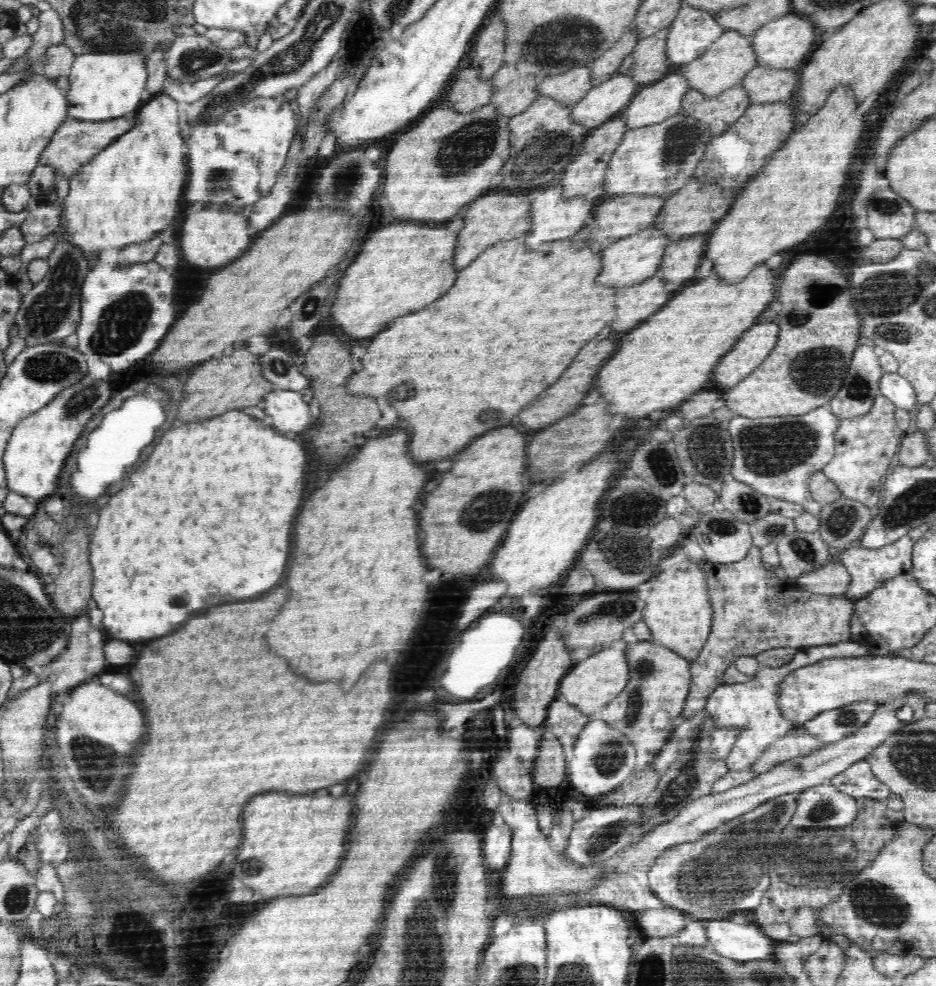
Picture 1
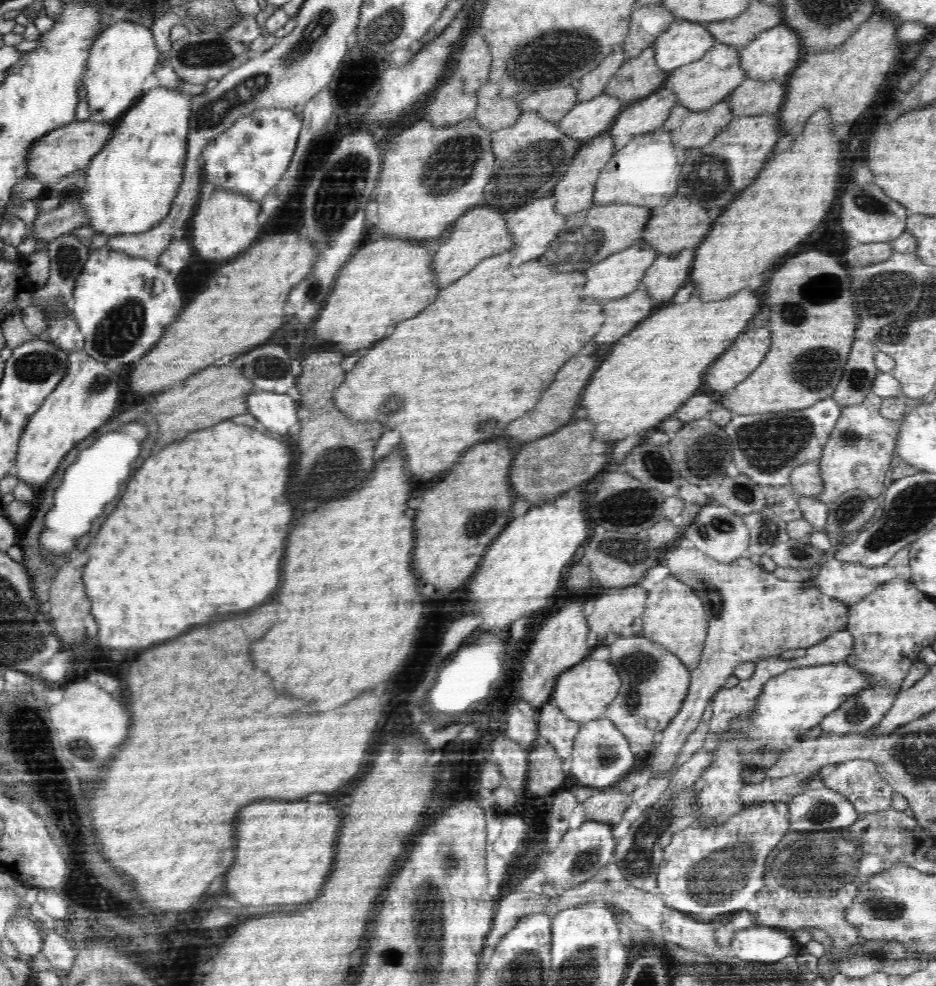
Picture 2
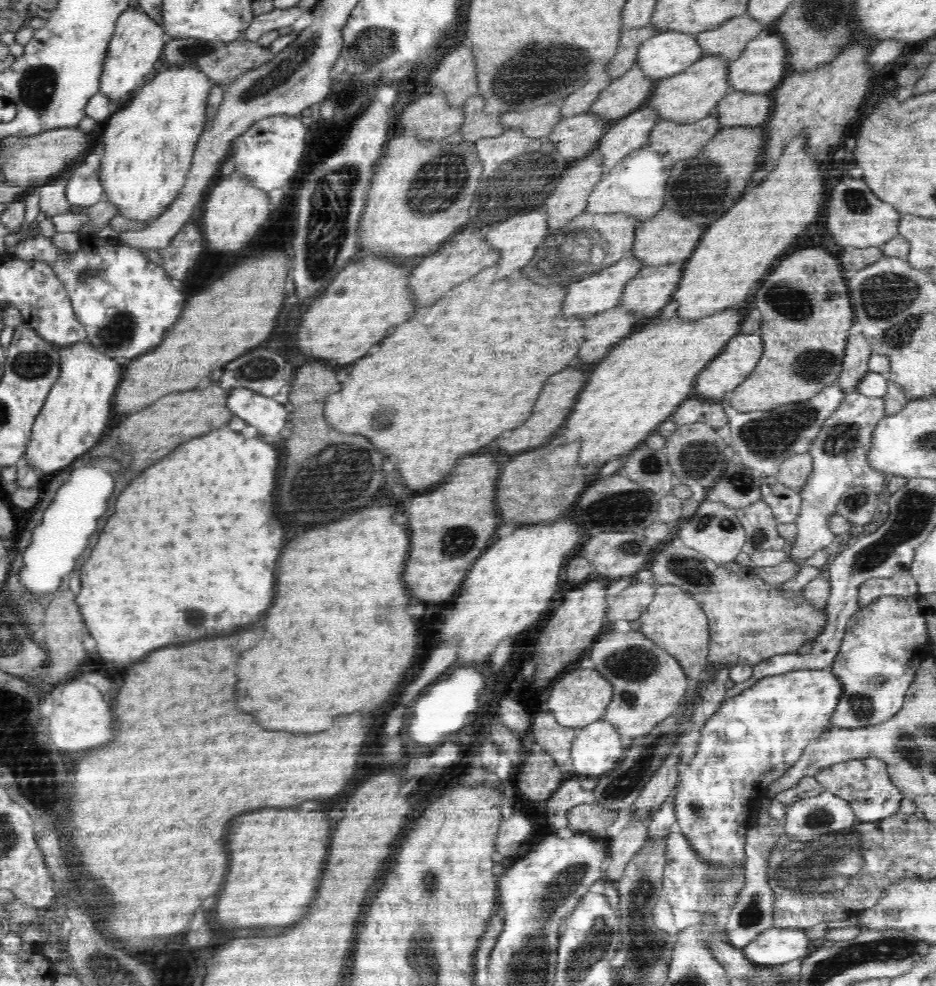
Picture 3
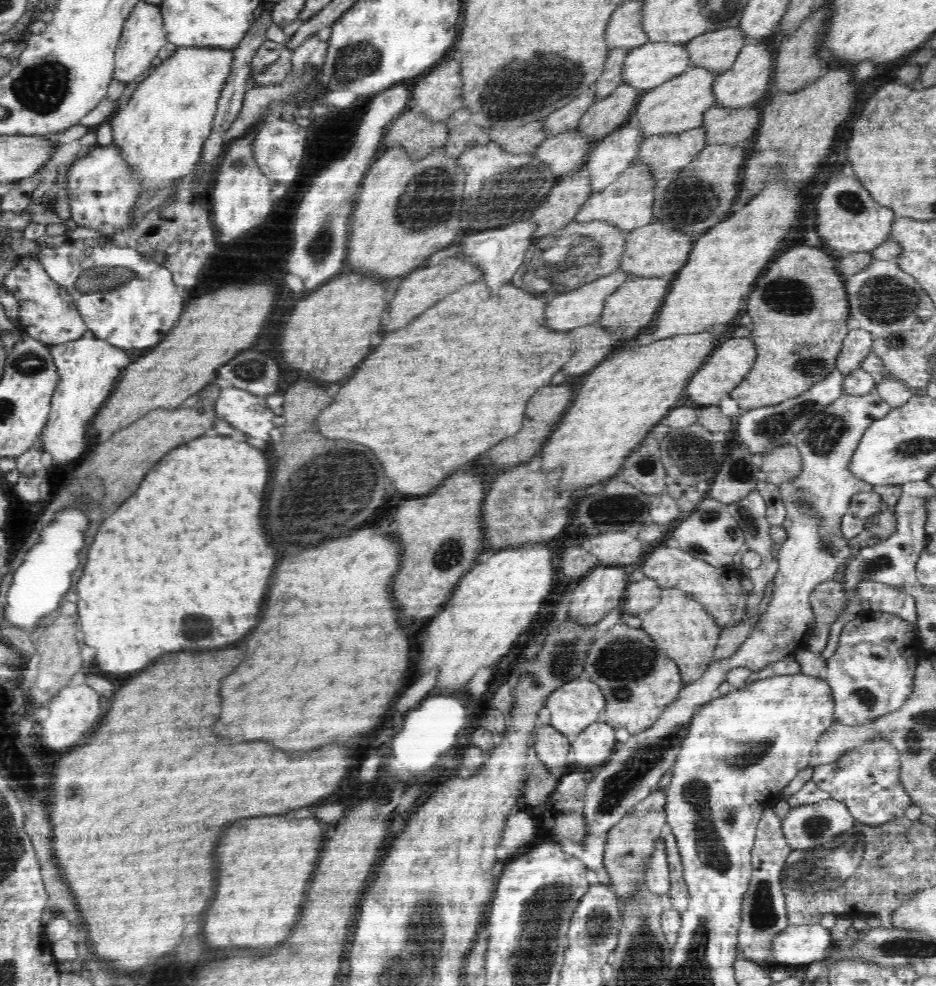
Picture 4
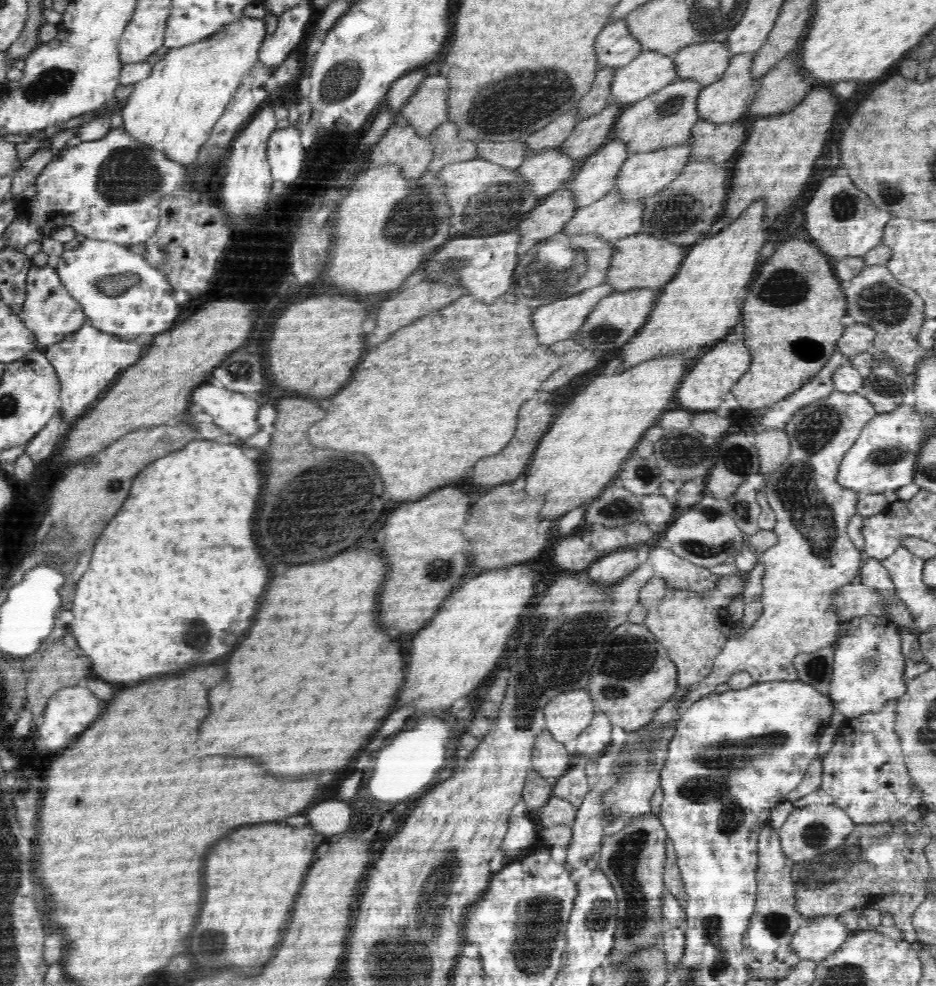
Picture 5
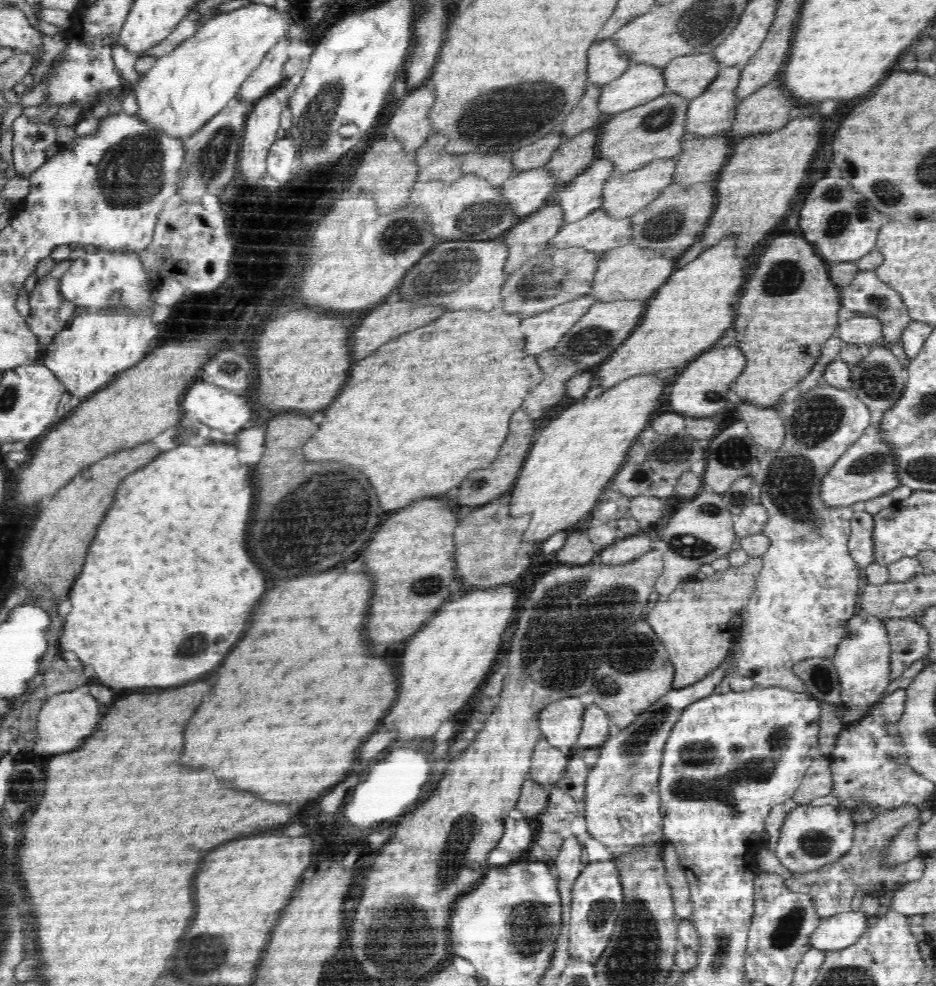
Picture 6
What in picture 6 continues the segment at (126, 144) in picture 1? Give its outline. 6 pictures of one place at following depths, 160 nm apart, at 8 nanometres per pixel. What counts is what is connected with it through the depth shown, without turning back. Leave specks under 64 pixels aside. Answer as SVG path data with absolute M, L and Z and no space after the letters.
M248 4L238 10L219 14L204 21L197 31L181 42L172 52L156 59L153 67L136 84L134 92L139 109L136 115L142 121L154 125L162 133L184 140L201 129L213 116L225 109L262 62L262 58L282 40L294 24L301 23L301 17L288 18L284 11L266 4Z

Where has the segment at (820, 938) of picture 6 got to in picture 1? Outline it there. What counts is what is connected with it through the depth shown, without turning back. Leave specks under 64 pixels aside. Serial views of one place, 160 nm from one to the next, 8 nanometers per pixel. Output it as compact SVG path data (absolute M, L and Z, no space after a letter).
M712 920L706 930L709 945L726 958L748 960L772 960L777 942L768 938L756 924L734 924L728 920Z

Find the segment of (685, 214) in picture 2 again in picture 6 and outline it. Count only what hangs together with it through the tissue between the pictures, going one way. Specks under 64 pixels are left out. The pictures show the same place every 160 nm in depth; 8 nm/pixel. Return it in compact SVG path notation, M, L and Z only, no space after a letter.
M631 242L618 246L601 254L589 294L598 302L612 302L618 299L647 301L678 269L677 259L676 256L656 254L648 248L634 246Z

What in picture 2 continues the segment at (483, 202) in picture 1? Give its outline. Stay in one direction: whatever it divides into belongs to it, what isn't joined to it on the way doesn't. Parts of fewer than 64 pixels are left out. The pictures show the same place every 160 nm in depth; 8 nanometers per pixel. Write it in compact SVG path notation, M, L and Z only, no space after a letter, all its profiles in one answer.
M474 206L452 226L450 236L446 234L444 244L436 250L431 266L438 280L438 288L450 286L452 282L468 274L484 258L498 256L514 244L512 235L506 226L508 215L508 212L500 212L491 206Z

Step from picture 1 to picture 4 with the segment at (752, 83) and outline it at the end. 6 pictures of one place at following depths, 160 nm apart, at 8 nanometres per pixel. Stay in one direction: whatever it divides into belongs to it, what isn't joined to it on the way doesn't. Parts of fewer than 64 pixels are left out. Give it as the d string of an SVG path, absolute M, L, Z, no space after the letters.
M714 105L705 110L701 124L705 130L705 146L738 146L744 140L750 141L757 132L760 121L761 113L753 105L744 108Z

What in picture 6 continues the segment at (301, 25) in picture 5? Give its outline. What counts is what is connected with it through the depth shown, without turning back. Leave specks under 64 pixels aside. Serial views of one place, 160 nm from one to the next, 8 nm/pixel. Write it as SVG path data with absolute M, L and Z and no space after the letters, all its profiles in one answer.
M288 34L278 40L266 57L262 58L260 66L253 70L250 77L242 84L235 99L238 102L256 102L259 98L282 85L282 68L288 60L286 48L290 47Z

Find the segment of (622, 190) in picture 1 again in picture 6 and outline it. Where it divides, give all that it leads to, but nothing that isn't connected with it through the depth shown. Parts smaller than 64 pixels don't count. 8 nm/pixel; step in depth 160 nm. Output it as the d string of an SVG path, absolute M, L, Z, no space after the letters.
M598 208L582 220L563 224L548 245L554 248L577 246L601 255L630 243L631 237L629 218L610 218L605 210Z

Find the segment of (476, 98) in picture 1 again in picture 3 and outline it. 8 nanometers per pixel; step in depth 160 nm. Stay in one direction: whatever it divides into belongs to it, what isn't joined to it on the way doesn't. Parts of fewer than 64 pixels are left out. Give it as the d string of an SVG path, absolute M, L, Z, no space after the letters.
M436 90L406 106L400 114L400 124L405 132L430 140L458 133L463 121L462 105L450 106L446 97L445 92Z

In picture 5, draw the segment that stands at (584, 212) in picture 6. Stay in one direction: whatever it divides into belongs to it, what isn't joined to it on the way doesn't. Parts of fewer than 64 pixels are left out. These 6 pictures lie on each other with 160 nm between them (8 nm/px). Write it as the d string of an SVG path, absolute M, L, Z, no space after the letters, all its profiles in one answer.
M610 139L596 153L581 162L572 178L566 179L561 188L573 192L573 203L577 209L584 208L611 192L616 177L628 157L626 145L619 140Z

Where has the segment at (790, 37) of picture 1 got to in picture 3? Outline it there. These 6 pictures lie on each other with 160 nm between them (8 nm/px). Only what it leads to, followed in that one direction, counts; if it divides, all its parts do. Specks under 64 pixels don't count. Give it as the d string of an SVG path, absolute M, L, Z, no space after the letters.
M768 32L760 33L745 46L745 49L737 59L730 62L727 74L730 92L762 94L774 90L781 84L789 72L787 58L787 48L780 35Z

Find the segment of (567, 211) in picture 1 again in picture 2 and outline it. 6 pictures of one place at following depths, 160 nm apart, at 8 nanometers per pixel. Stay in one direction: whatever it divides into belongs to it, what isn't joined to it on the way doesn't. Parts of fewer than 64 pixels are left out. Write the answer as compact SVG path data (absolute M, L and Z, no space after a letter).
M550 194L544 198L538 198L530 204L520 206L516 212L508 215L506 226L514 241L514 248L512 248L514 260L510 262L510 266L520 266L528 260L542 256L542 252L548 248L548 244L570 224L567 216L558 214L554 209L555 202L556 199Z

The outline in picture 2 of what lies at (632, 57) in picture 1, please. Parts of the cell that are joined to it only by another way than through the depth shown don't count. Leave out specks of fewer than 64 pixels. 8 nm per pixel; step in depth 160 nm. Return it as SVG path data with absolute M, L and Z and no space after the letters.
M648 46L648 48L640 52L636 58L625 61L617 73L608 81L608 84L603 90L603 94L615 96L621 104L628 106L658 91L667 79L668 72L660 70L658 66L656 66L656 63L653 46Z

